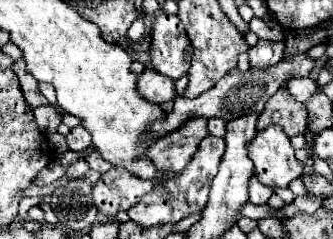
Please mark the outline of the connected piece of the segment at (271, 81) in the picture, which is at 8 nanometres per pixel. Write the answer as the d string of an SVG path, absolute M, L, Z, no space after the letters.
M301 52L301 54L293 54L293 58L283 58L281 62L277 62L275 66L269 68L251 68L249 72L239 72L237 68L229 70L229 74L225 74L225 78L221 78L221 82L217 82L217 86L213 86L211 90L207 90L205 94L197 96L197 98L175 98L175 108L171 114L167 114L165 122L155 122L151 128L155 134L169 134L175 128L179 128L185 120L189 120L191 116L205 116L205 118L223 118L233 120L241 114L249 114L249 112L261 112L265 102L281 88L283 82L287 82L289 78L305 78L311 74L315 66L315 60L309 56L309 52Z

